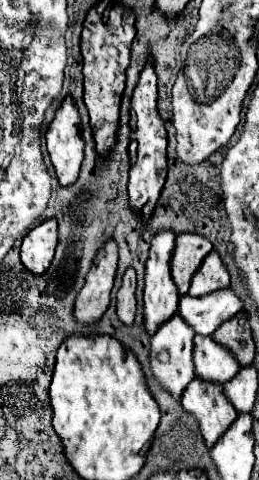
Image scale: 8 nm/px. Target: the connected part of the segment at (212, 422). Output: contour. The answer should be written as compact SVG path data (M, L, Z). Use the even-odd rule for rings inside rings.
M195 377L181 395L183 407L193 413L199 421L201 435L205 437L205 445L213 447L215 441L229 429L235 421L237 411L231 407L231 401L223 393L223 385L203 381Z

